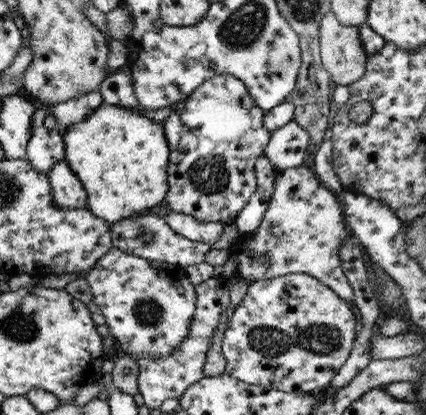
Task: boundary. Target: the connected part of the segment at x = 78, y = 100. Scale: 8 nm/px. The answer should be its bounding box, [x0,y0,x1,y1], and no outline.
[48,86,104,128]

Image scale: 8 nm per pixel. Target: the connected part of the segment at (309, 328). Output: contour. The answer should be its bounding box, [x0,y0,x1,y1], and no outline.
[224,273,359,392]

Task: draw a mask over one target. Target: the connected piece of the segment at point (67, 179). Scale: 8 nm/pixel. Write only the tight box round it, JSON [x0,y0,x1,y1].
[46,158,89,209]

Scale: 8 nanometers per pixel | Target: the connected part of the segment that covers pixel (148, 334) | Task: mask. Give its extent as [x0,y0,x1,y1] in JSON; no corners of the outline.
[86,248,197,360]

